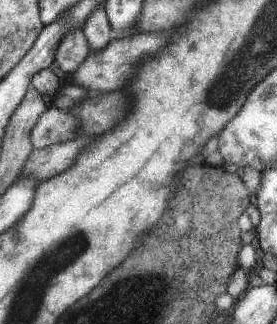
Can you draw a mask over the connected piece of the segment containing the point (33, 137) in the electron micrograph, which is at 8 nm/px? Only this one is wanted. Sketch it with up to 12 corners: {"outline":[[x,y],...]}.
{"outline":[[46,108],[30,129],[33,149],[68,141],[78,121]]}

